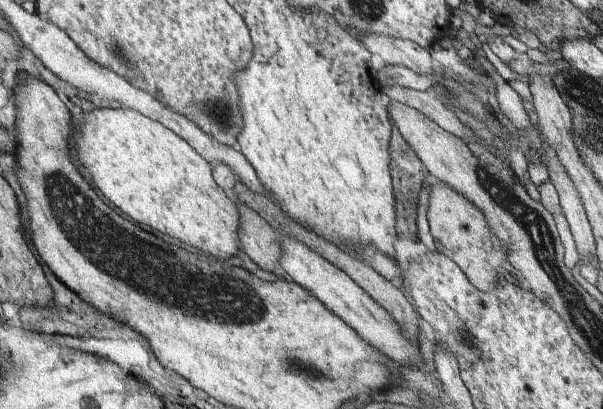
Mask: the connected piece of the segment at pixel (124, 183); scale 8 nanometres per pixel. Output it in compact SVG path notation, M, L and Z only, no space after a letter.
M95 108L85 115L85 124L77 129L76 154L95 187L103 191L119 211L131 215L139 225L147 225L161 235L169 235L185 245L210 253L213 258L237 255L240 245L240 211L237 199L223 190L213 178L213 165L179 134L159 120L131 108Z

